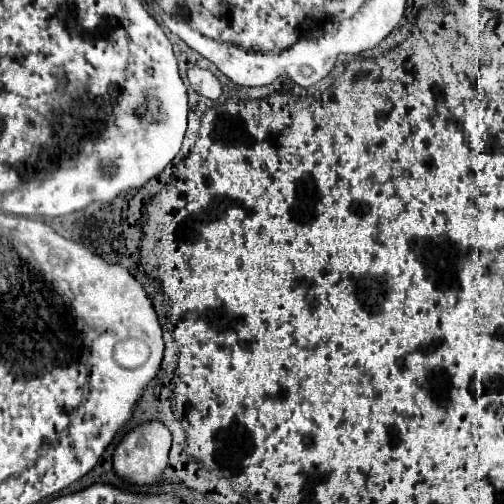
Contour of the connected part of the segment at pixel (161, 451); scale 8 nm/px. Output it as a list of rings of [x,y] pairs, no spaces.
[[[162,421],[140,423],[132,431],[128,431],[122,437],[122,441],[118,443],[118,447],[114,451],[114,469],[122,479],[126,479],[130,483],[144,483],[144,485],[156,483],[158,475],[162,475],[162,471],[166,467],[170,445],[172,445],[172,435]]]

